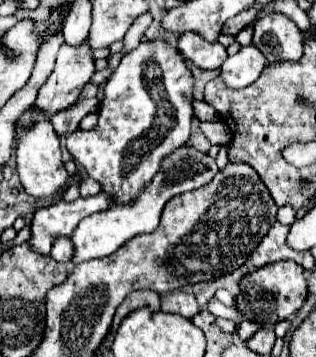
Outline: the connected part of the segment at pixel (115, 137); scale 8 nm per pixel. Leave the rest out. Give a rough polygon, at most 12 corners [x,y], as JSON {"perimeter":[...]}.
{"perimeter":[[141,42],[67,150],[133,204],[189,140],[193,74]]}

